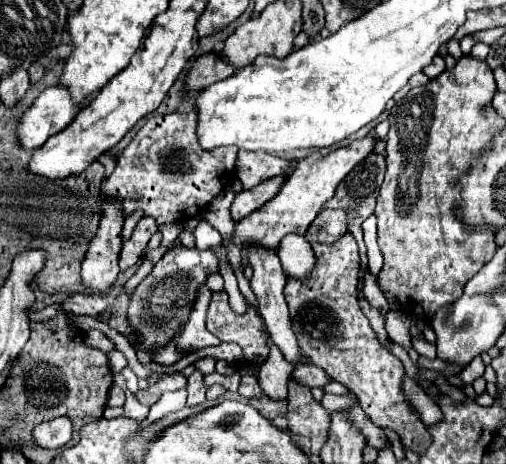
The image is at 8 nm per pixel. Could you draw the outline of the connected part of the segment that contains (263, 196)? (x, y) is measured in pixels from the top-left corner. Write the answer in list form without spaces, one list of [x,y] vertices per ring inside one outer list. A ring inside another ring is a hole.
[[[285,173],[271,177],[263,183],[259,183],[257,187],[249,189],[249,191],[241,191],[235,195],[235,201],[231,205],[231,217],[233,221],[241,221],[243,217],[251,215],[255,209],[259,209],[261,205],[265,205],[281,187],[281,183],[285,181]]]

